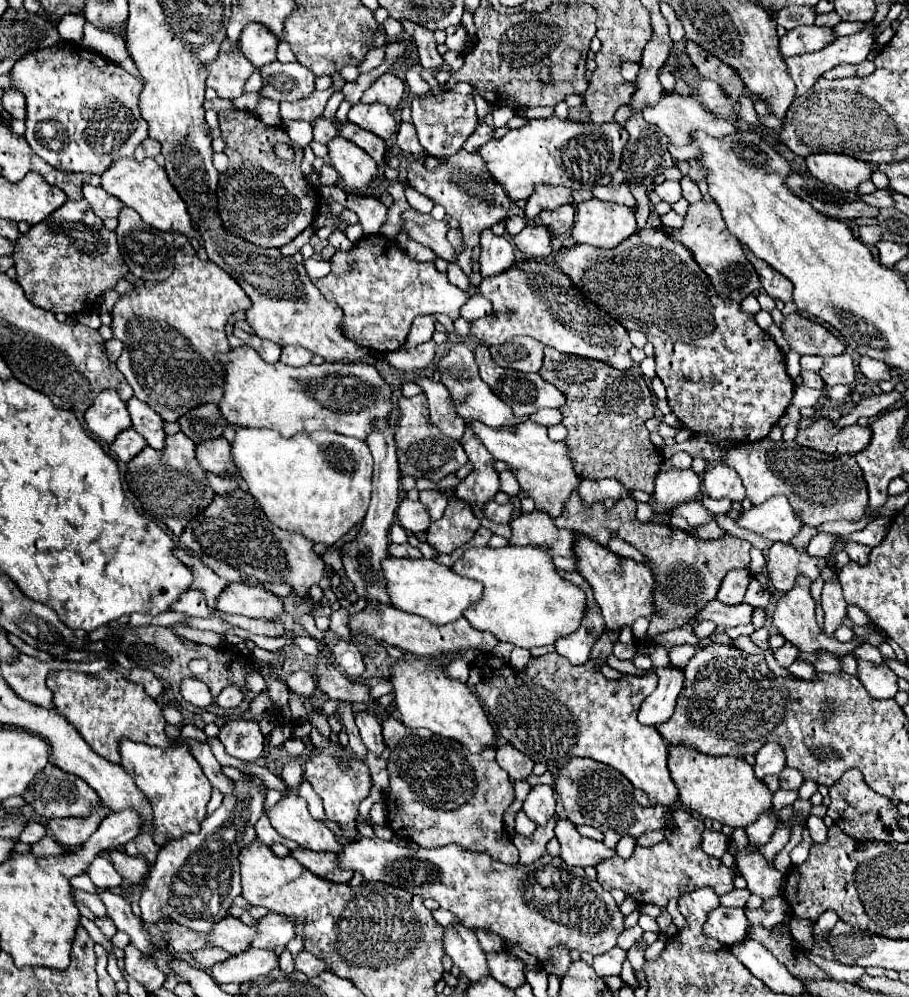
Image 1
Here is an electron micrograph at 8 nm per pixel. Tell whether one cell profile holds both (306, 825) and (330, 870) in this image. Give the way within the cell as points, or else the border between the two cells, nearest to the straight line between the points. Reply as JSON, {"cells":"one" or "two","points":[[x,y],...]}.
{"cells":"two","points":[[300,848],[310,849],[310,851],[315,852],[331,851],[332,853],[338,854]]}

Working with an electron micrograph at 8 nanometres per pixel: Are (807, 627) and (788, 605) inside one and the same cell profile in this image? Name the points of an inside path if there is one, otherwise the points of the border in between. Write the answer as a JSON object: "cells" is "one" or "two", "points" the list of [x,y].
{"cells":"one","points":[[805,611]]}

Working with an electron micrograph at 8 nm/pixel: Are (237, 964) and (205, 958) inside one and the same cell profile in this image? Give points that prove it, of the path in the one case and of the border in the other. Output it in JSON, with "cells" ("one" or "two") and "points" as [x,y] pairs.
{"cells":"two","points":[[207,970],[213,968],[215,964],[219,964],[219,962],[225,961],[226,959],[228,959],[228,957],[231,957],[231,954]]}

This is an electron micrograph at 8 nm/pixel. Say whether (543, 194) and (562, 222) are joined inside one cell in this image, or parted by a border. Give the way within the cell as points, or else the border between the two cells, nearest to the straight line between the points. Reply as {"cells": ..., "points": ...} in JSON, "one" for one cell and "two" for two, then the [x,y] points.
{"cells":"two","points":[[537,220],[538,215],[542,211],[554,210],[558,209],[558,207],[562,207],[562,205],[574,204]]}

